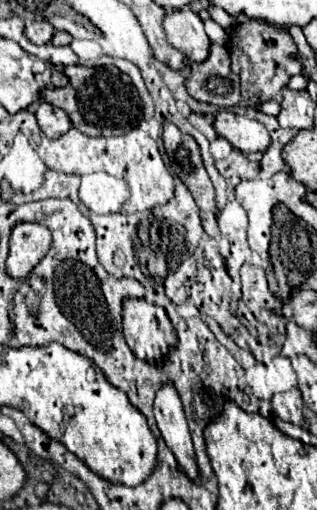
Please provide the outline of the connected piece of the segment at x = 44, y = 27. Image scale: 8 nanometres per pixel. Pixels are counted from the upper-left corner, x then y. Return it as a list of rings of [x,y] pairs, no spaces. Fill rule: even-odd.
[[[44,19],[44,21],[34,21],[34,23],[26,25],[26,37],[28,37],[32,43],[36,43],[36,45],[48,43],[48,41],[52,39],[52,35],[54,35],[54,27],[52,27],[52,23],[48,23],[46,19]]]

